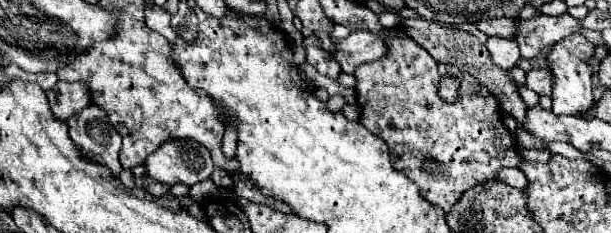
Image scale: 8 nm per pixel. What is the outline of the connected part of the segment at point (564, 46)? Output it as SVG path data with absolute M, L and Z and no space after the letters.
M571 34L557 42L549 56L547 56L547 68L553 76L553 110L555 114L577 114L587 112L593 108L593 92L591 92L591 80L593 80L593 68L589 64L589 58L593 56L595 46L587 42L581 34Z

